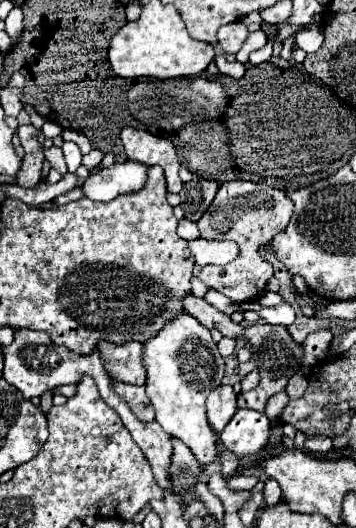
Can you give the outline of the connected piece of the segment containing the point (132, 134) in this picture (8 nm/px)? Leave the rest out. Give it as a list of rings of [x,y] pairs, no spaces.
[[[132,126],[122,128],[120,140],[126,148],[126,156],[130,160],[142,162],[146,166],[162,166],[166,172],[166,188],[168,192],[180,192],[182,190],[182,180],[178,178],[178,156],[174,150],[174,144],[168,138],[154,136],[146,130],[138,130]]]

